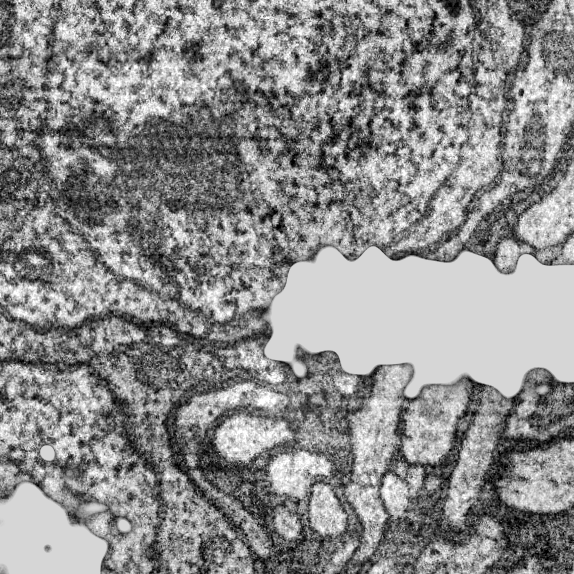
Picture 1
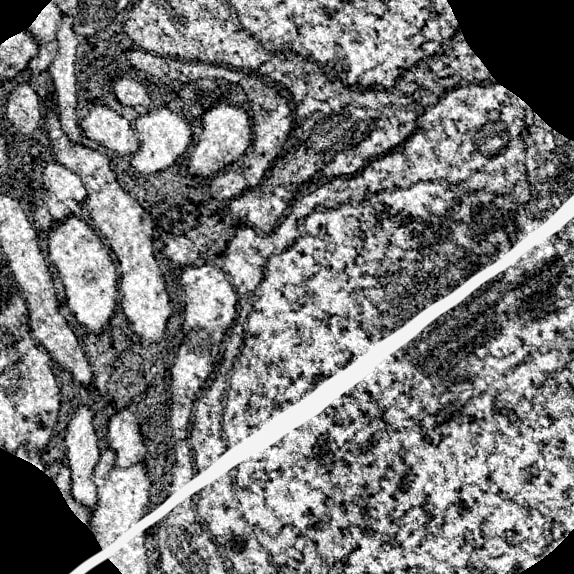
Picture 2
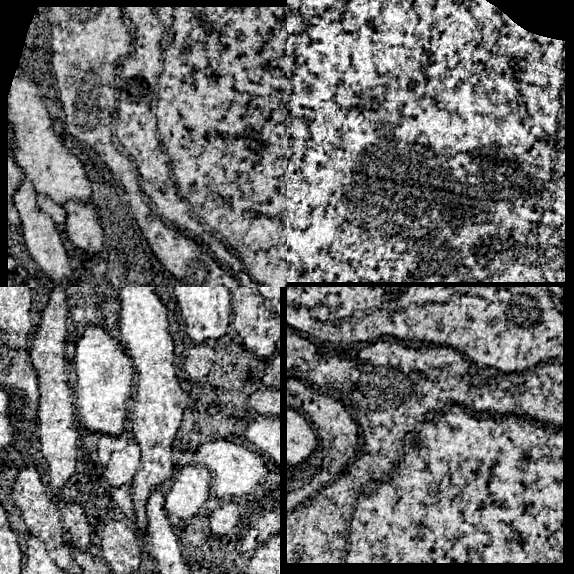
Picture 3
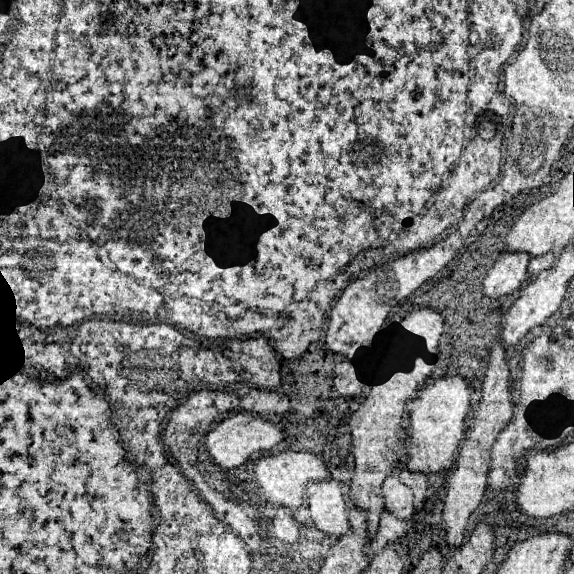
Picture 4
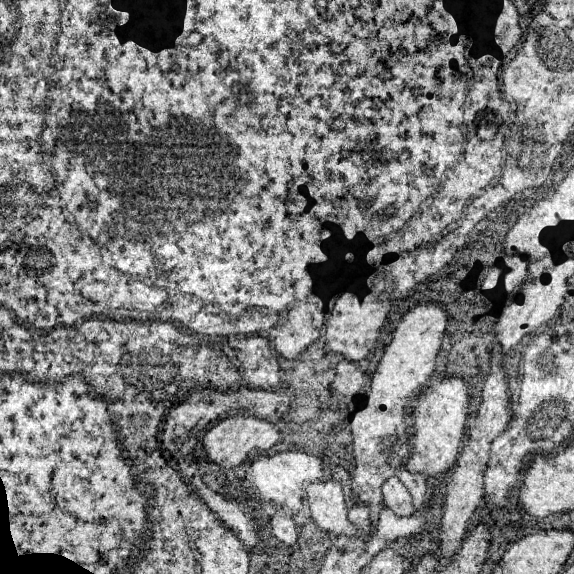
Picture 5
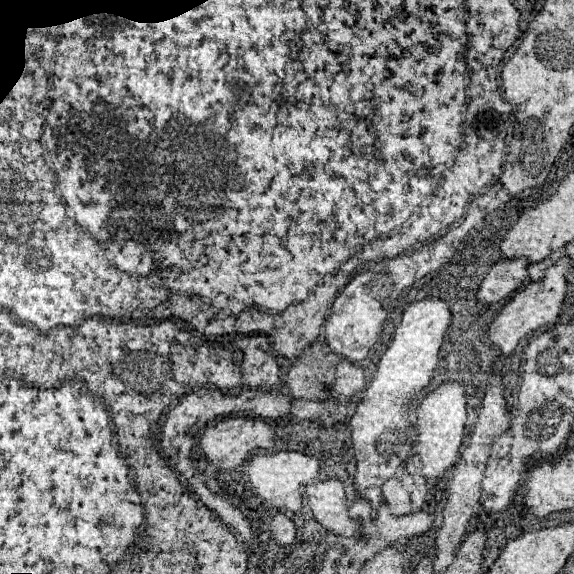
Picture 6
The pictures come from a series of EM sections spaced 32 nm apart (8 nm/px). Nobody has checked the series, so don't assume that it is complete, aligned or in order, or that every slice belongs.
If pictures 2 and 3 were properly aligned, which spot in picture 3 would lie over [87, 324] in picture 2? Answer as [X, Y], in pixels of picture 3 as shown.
[83, 334]

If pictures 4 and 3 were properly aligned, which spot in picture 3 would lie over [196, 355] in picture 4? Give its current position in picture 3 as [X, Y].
[347, 363]

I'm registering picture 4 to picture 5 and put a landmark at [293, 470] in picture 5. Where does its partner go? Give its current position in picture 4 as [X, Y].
[293, 470]

